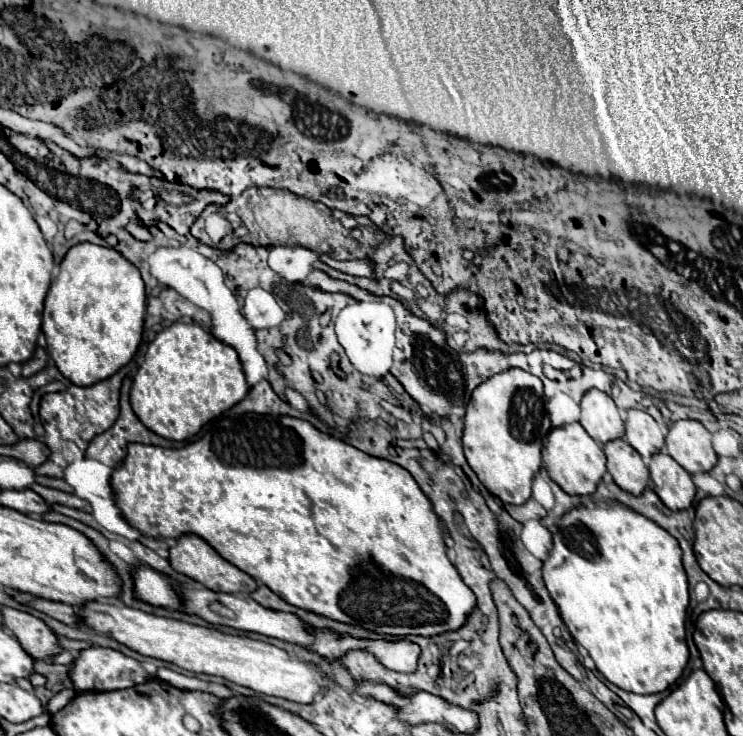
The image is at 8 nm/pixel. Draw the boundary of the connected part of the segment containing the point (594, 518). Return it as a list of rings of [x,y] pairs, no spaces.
[[[583,506],[573,508],[571,512],[567,512],[557,522],[555,528],[557,528],[557,532],[553,536],[553,550],[549,552],[549,558],[543,562],[543,580],[555,604],[565,605],[565,608],[559,608],[559,614],[565,620],[565,626],[569,630],[569,634],[573,636],[573,640],[577,644],[581,644],[583,648],[587,648],[597,670],[611,684],[619,686],[621,690],[635,692],[635,694],[665,692],[671,684],[677,682],[677,678],[683,674],[683,668],[689,660],[689,648],[685,642],[685,616],[687,616],[687,606],[689,606],[689,582],[687,582],[687,574],[683,570],[683,564],[681,564],[681,548],[679,548],[677,540],[669,532],[659,528],[655,522],[651,522],[649,518],[629,510],[625,506],[617,506],[617,508],[583,508]]]

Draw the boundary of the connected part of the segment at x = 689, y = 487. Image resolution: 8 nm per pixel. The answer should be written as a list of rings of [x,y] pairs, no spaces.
[[[655,454],[651,458],[649,472],[653,480],[653,492],[669,510],[679,512],[693,506],[697,488],[691,480],[691,474],[683,470],[669,454]]]

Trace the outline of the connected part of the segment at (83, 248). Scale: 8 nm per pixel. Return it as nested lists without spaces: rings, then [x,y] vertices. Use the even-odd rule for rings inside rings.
[[[77,244],[73,246],[65,260],[61,262],[59,266],[59,278],[51,284],[51,290],[47,294],[47,300],[45,300],[45,310],[43,310],[43,334],[47,338],[47,350],[49,350],[49,356],[53,358],[55,366],[59,368],[59,372],[69,380],[73,382],[75,386],[93,386],[97,384],[97,380],[105,380],[109,376],[113,376],[119,368],[123,368],[131,358],[133,354],[137,352],[139,348],[139,342],[141,342],[141,334],[143,334],[143,318],[145,318],[145,308],[147,308],[147,294],[145,294],[145,286],[143,286],[143,278],[139,274],[139,270],[127,262],[117,250],[113,248],[103,248],[103,246],[95,246],[95,244]]]

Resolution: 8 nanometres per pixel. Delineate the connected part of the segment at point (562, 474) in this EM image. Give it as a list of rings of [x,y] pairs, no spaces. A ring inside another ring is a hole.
[[[579,422],[553,428],[547,436],[547,442],[543,446],[543,466],[549,474],[549,478],[559,484],[559,488],[571,496],[589,496],[597,490],[597,484],[601,482],[605,468],[605,454],[601,444],[597,444]]]

